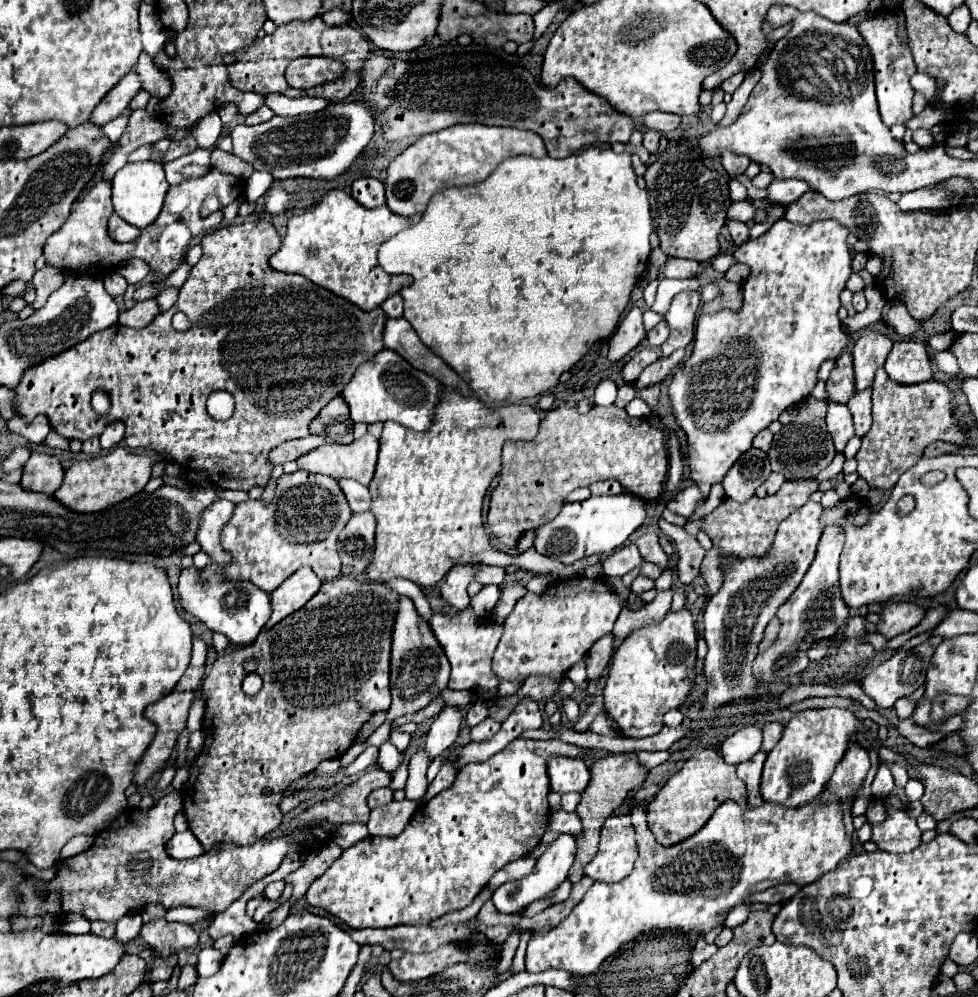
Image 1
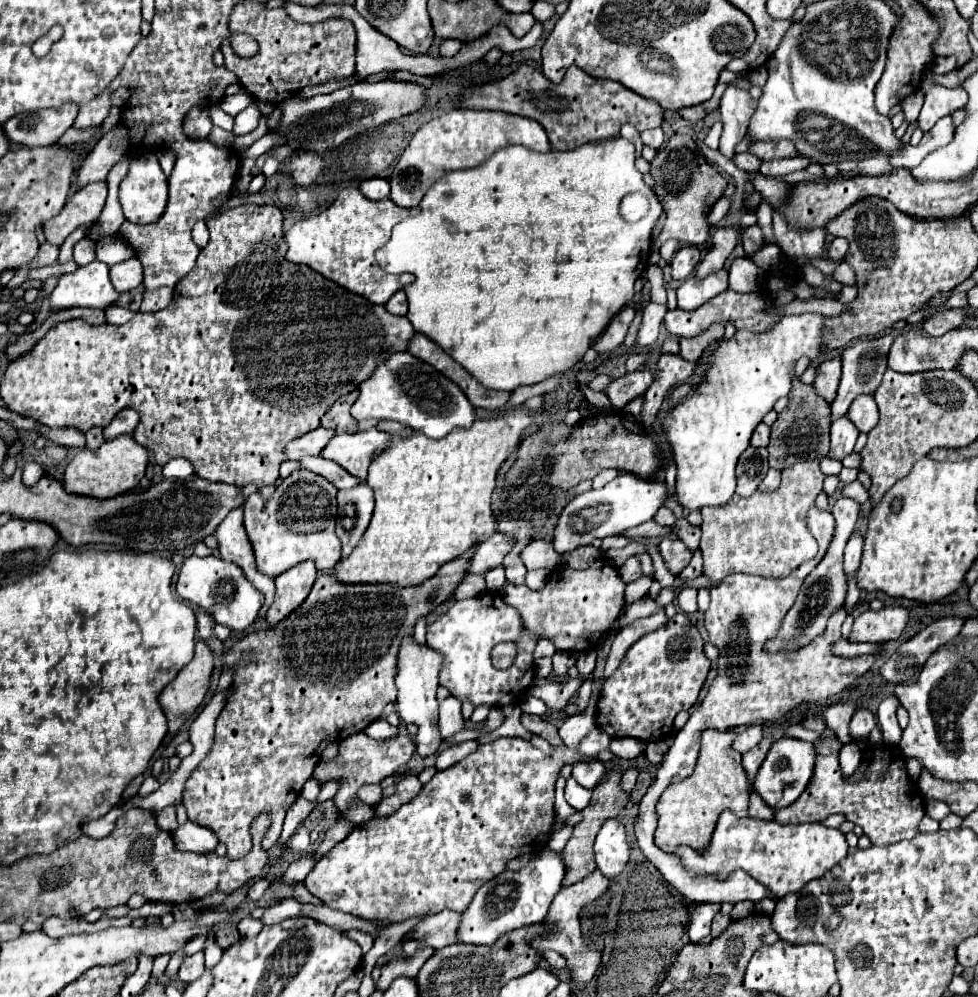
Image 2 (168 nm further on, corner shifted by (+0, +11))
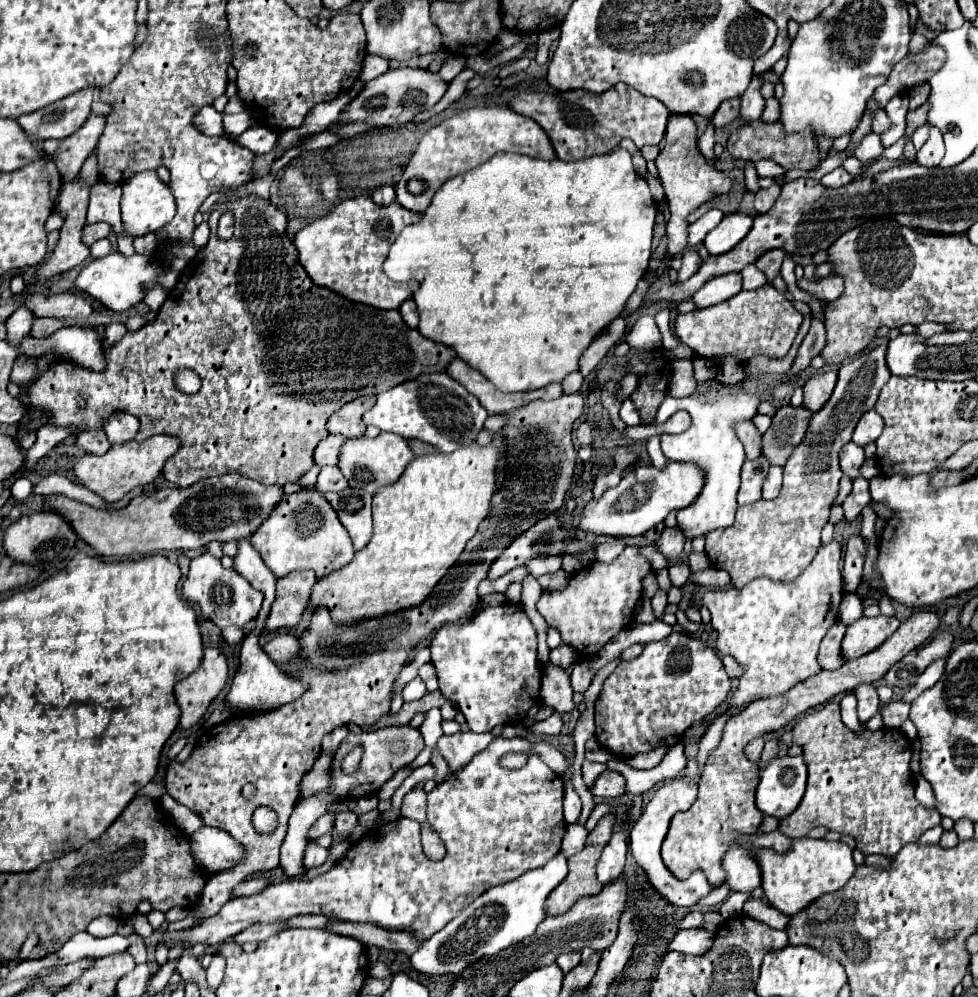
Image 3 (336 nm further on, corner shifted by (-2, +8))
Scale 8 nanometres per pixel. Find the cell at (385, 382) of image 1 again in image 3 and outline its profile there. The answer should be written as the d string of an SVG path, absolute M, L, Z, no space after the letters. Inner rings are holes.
M446 372L420 374L414 380L402 382L376 396L376 404L362 416L364 424L378 426L380 430L394 432L402 438L418 438L440 452L454 452L476 440L484 426L488 412L480 406L476 396L468 394L462 384L452 380Z

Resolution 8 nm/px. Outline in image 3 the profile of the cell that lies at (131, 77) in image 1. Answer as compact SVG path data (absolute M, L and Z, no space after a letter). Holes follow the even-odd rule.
M92 112L76 134L60 140L60 148L54 154L54 160L56 160L58 172L64 176L64 182L74 180L78 176L84 160L98 144L104 124L106 124L106 116Z

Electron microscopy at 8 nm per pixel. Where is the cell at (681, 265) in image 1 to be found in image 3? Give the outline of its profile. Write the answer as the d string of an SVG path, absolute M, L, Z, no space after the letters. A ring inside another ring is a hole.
M688 248L682 254L682 268L678 270L678 282L686 282L690 276L694 276L698 272L700 266L702 266L702 260L700 260L698 252L694 248Z

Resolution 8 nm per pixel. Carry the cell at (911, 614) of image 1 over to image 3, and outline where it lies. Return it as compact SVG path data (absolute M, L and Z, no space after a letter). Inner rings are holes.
M862 616L854 624L846 628L846 636L842 642L842 656L846 660L858 658L866 652L872 652L880 644L884 644L900 626L900 620L896 616L876 616L866 618Z

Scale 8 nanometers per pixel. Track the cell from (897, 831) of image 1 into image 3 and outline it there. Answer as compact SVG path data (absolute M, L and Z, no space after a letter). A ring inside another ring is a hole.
M828 702L824 708L820 708L820 710L812 712L812 714L806 714L804 718L800 718L800 720L796 722L796 726L794 726L792 732L794 732L794 742L804 748L804 760L806 760L806 766L808 766L808 786L806 786L804 800L800 802L800 806L796 808L796 812L792 812L790 816L786 816L786 818L780 820L778 830L780 830L782 834L786 834L786 836L790 836L790 838L802 838L802 836L806 836L812 828L816 828L816 826L826 826L826 828L836 830L836 832L840 832L840 834L854 836L854 838L856 838L856 848L862 850L864 854L882 854L882 856L892 858L892 856L896 856L896 852L898 852L904 844L918 842L918 838L922 836L924 830L928 830L928 828L932 828L932 826L936 826L936 824L940 824L940 818L942 818L942 816L940 816L936 810L924 808L924 806L914 798L914 778L910 776L910 768L908 768L910 758L912 758L912 742L910 742L900 730L882 728L882 730L878 730L878 732L864 730L862 734L854 734L852 730L848 730L848 728L842 724L838 704L836 704L836 702Z

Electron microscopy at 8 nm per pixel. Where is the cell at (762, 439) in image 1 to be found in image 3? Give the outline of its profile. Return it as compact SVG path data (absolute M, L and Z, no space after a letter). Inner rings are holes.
M744 422L744 424L738 424L736 430L740 434L740 442L746 448L746 458L748 460L758 458L762 450L762 434L758 432L758 428L752 422Z

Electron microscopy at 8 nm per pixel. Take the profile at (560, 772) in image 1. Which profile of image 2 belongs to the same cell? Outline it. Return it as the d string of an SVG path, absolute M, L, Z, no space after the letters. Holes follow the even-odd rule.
M596 759L582 761L582 763L574 763L572 775L582 787L594 789L594 785L598 785L602 781L602 777L606 775L606 767L602 761L596 761Z

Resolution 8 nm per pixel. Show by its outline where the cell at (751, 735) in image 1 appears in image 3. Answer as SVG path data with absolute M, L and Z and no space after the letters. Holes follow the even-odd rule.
M756 738L756 740L752 740L752 742L744 748L744 754L746 754L746 758L748 758L750 762L758 762L762 748L764 748L764 738Z

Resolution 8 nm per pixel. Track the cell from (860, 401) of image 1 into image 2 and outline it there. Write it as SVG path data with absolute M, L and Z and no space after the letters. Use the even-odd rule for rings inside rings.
M860 395L850 405L848 417L860 433L868 433L870 429L874 429L876 423L878 423L878 407L876 407L874 397L872 395Z

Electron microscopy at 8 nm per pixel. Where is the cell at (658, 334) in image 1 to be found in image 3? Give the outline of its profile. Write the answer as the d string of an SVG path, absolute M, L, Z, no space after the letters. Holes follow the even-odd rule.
M764 284L752 292L738 292L730 300L720 304L680 314L674 322L674 332L696 356L716 360L736 356L738 362L746 362L756 354L770 358L784 358L794 342L794 336L802 324L802 314L778 292L774 286Z

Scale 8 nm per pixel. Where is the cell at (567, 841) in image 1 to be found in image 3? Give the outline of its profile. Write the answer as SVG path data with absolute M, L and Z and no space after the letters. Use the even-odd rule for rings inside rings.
M556 854L546 866L528 870L512 882L488 888L470 906L466 906L452 922L448 922L446 928L436 932L410 956L412 966L424 974L436 976L460 974L468 964L472 964L472 960L492 956L494 952L500 952L512 944L522 942L524 938L532 936L536 926L548 916L546 898L567 874L566 857L564 854Z

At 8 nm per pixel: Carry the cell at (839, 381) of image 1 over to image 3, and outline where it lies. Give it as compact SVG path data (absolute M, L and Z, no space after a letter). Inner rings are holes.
M826 370L812 376L804 384L804 406L810 408L812 412L818 412L828 402L828 396L834 392L836 378L838 378L836 370Z

